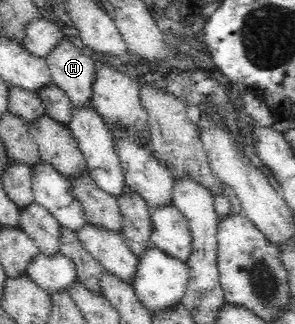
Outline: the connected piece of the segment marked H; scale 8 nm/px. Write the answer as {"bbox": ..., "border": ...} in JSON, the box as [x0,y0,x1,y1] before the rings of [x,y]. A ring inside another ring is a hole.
{"bbox":[45,37,96,106],"border":[[[64,37],[45,61],[54,84],[68,95],[72,105],[90,106],[92,85],[96,79],[94,56]]]}

